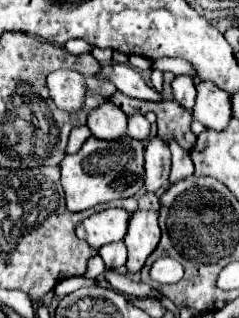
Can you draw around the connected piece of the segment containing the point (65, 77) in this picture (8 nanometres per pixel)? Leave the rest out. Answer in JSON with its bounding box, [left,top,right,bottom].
[48,70,86,112]

